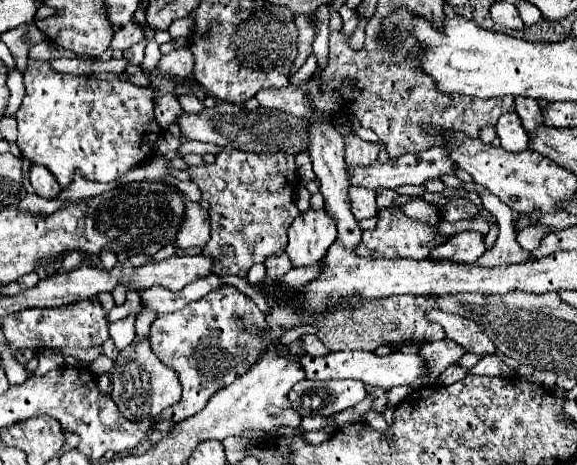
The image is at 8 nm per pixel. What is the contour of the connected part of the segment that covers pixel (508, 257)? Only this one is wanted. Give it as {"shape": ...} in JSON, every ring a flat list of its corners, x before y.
{"shape":[[499,227,499,229,501,233,497,237,497,243,475,265,511,265,511,263,531,261,531,255,523,251,515,241,513,227]]}

